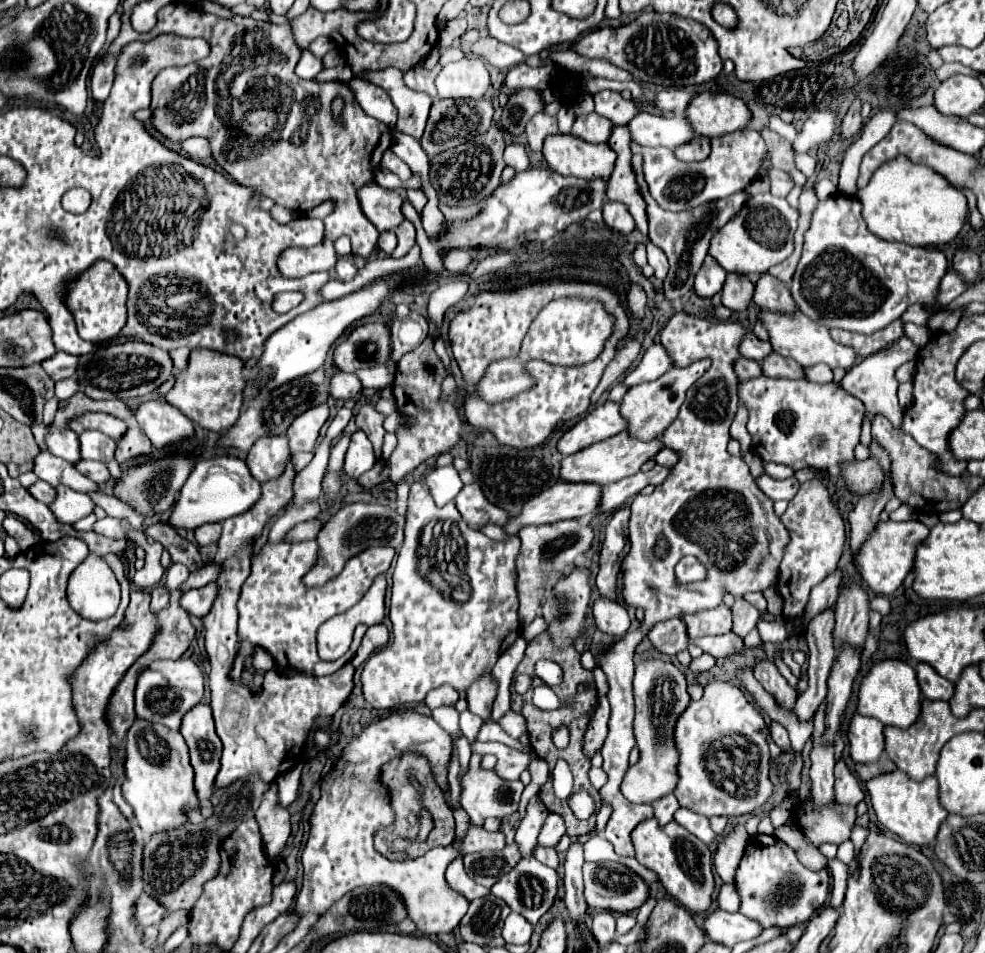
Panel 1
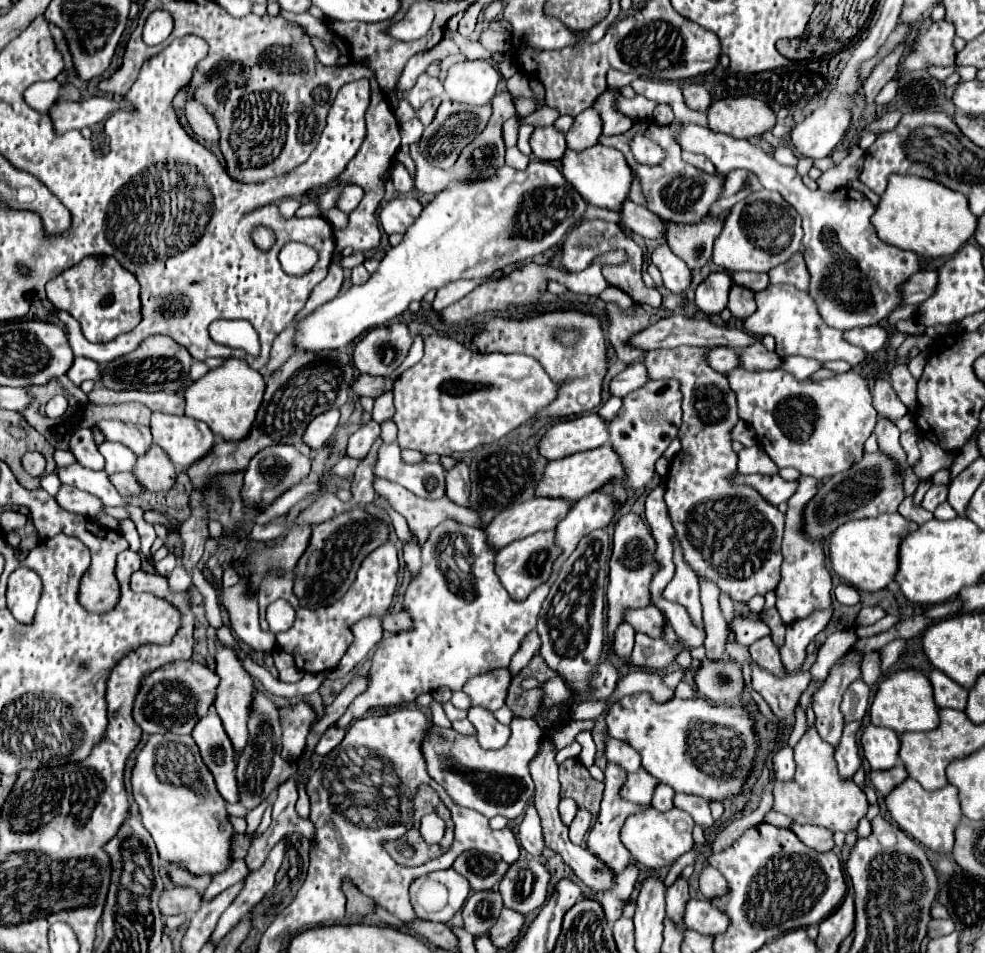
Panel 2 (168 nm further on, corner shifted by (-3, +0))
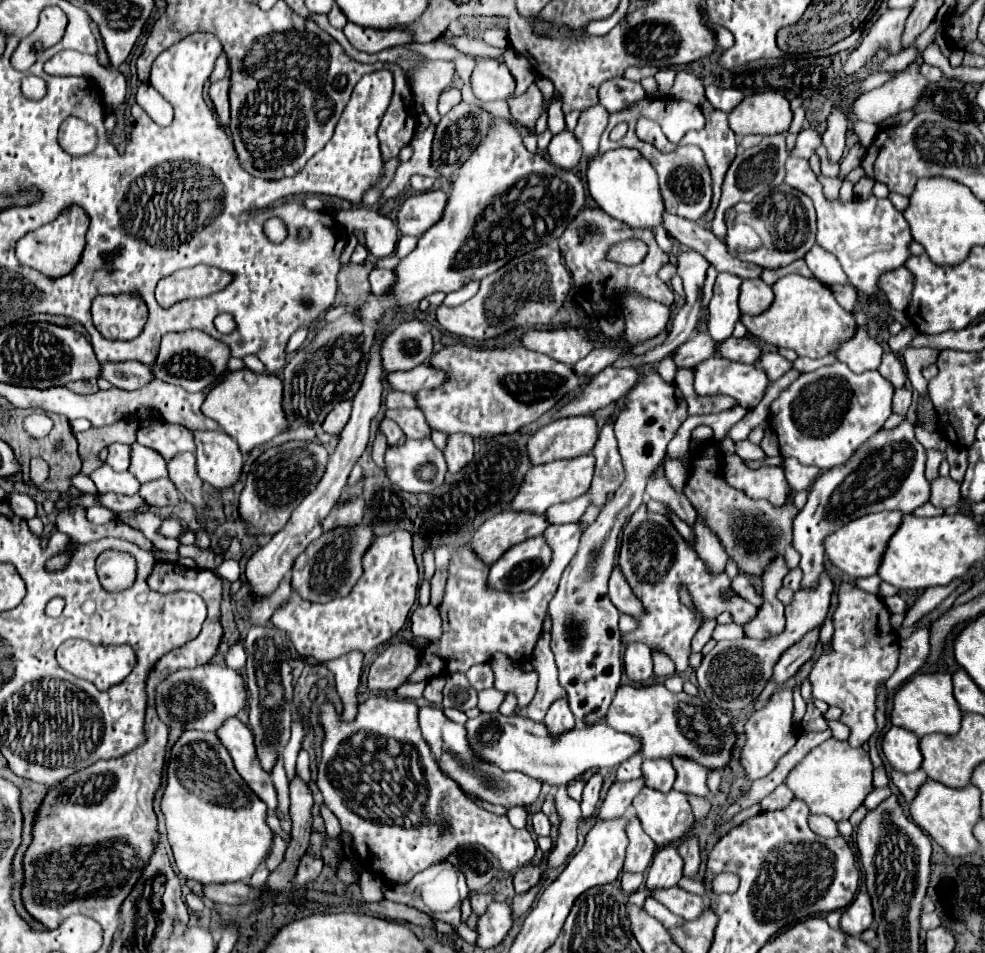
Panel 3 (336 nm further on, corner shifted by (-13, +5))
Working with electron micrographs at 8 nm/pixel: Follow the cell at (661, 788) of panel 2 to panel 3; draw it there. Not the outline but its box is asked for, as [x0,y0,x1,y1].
[642,760,676,792]

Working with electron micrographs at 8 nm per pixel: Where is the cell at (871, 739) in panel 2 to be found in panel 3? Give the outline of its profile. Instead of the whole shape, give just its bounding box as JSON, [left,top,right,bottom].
[882,726,922,772]

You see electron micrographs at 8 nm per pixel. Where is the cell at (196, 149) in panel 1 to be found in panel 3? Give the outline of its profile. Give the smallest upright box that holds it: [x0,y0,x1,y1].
[208,76,230,126]

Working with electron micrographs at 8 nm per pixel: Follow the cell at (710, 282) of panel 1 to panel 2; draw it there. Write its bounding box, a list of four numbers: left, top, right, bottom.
[696,271,732,315]

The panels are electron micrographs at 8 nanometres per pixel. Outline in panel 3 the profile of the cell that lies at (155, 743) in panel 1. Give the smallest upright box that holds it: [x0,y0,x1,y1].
[160,732,272,886]

